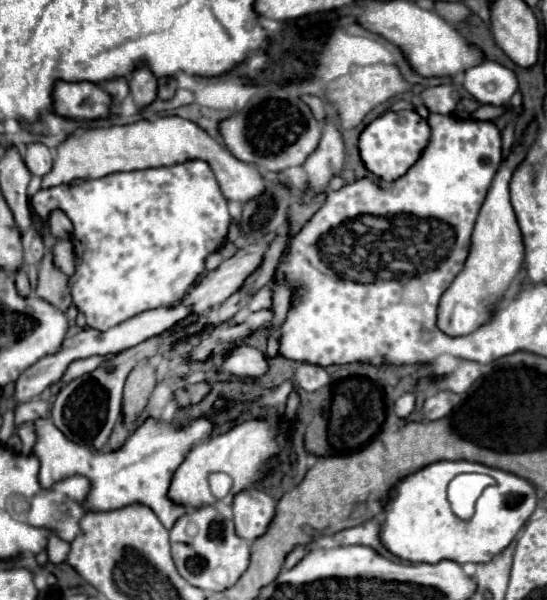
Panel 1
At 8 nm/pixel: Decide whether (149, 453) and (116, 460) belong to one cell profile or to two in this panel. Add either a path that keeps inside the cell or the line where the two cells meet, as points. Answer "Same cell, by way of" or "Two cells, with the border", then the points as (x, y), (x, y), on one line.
Same cell, by way of (133, 454)

